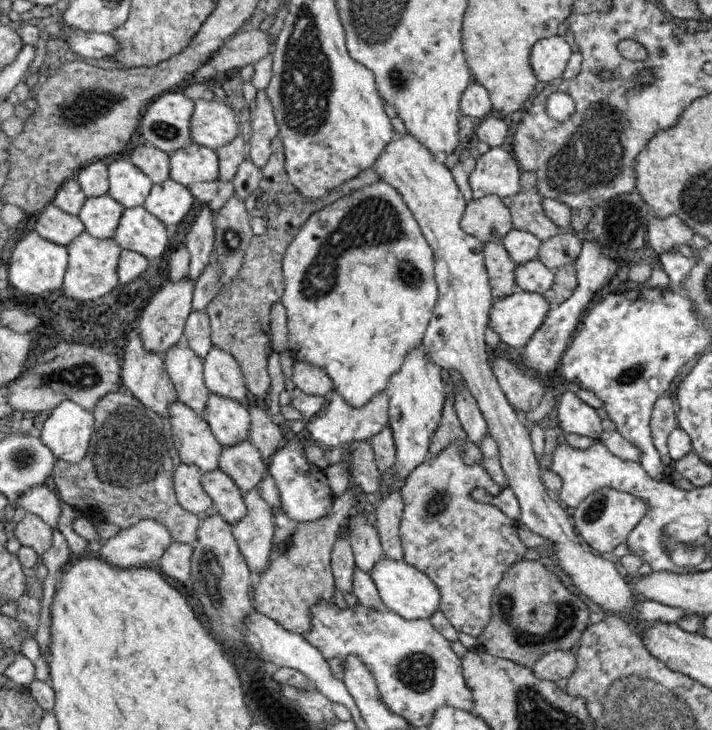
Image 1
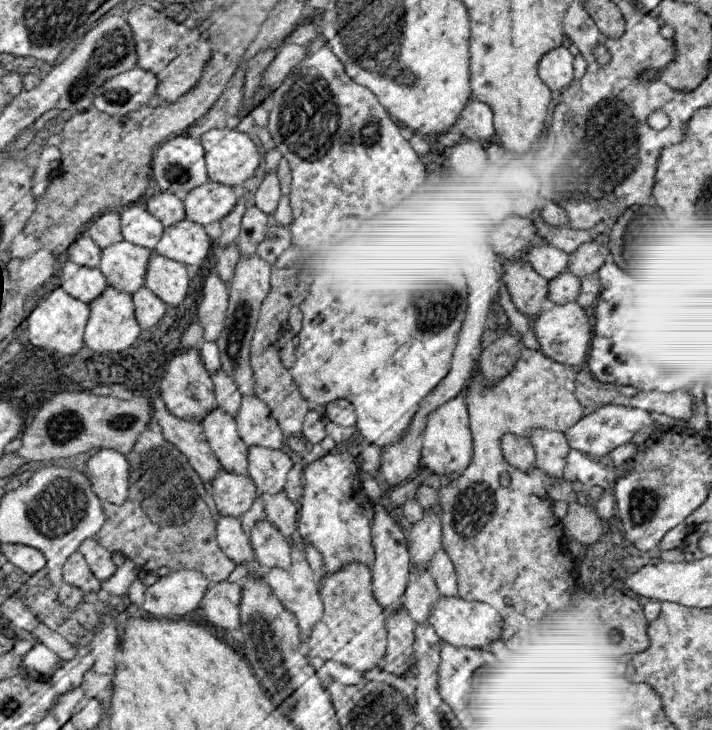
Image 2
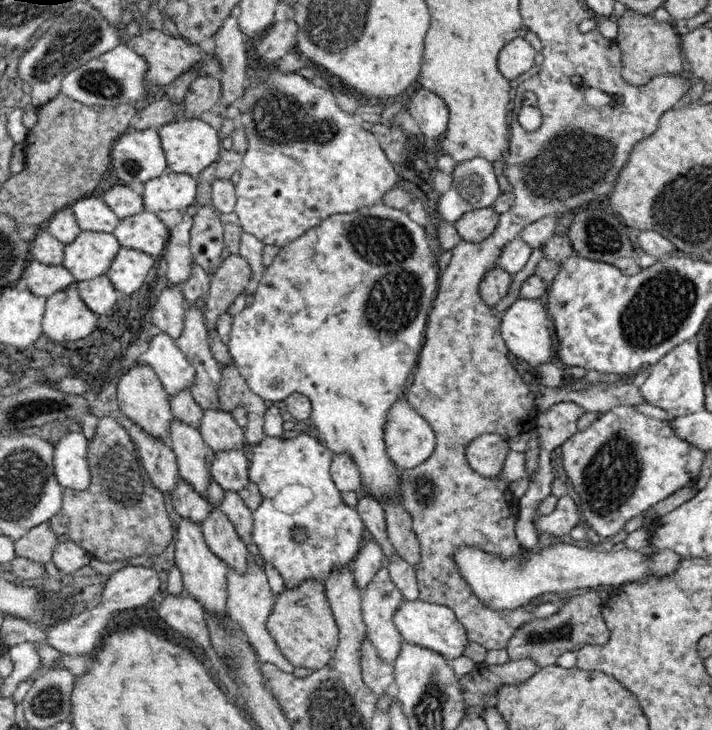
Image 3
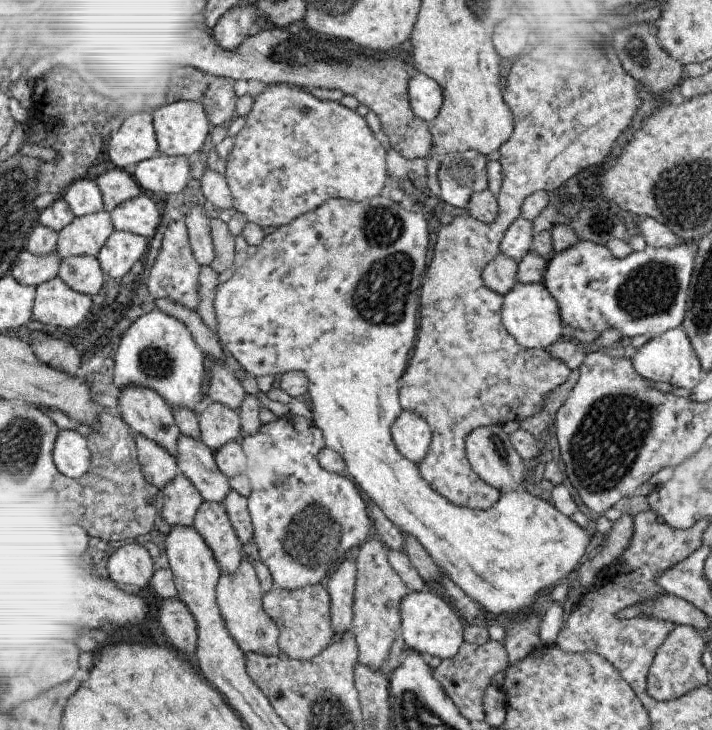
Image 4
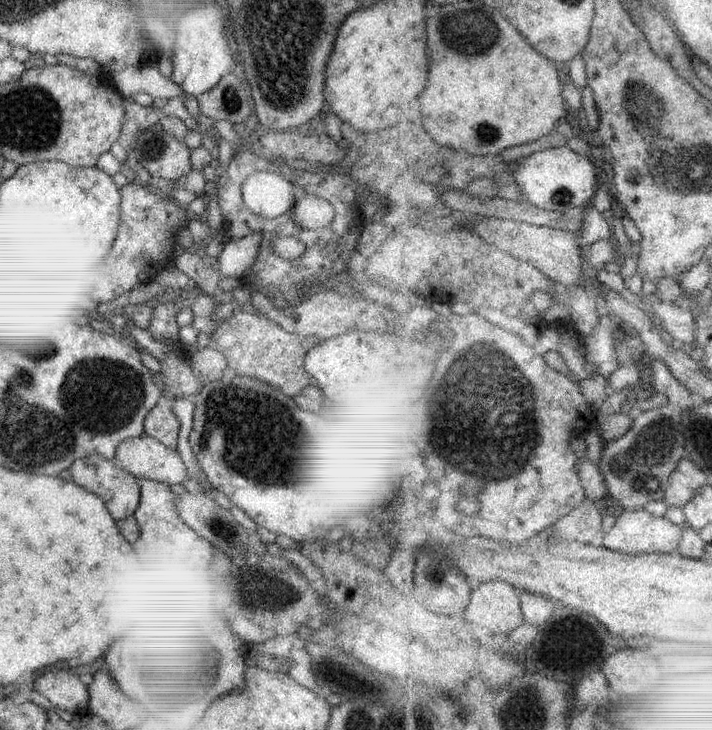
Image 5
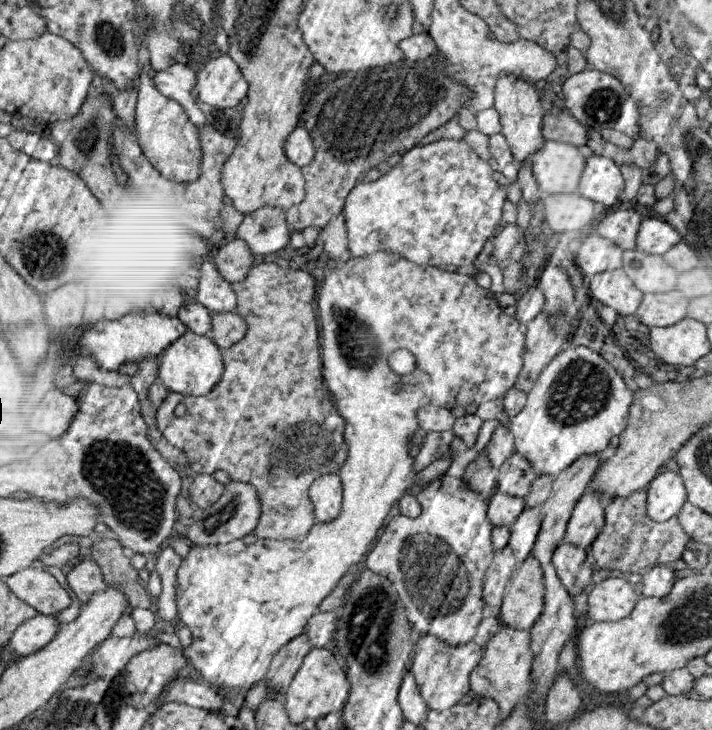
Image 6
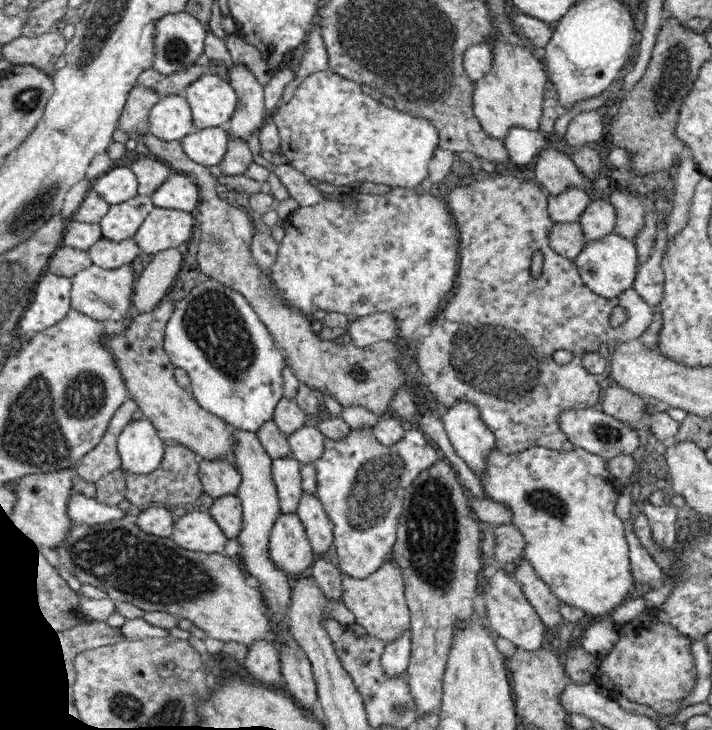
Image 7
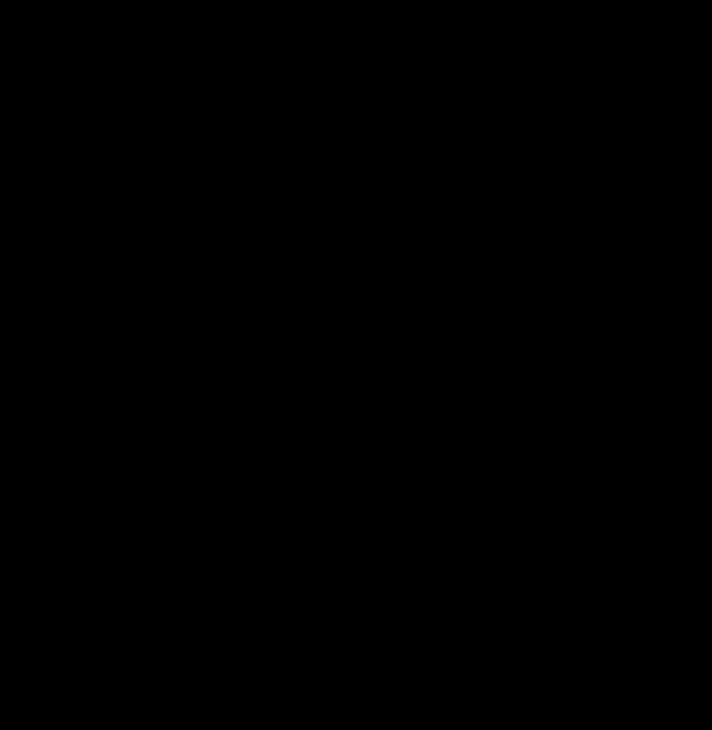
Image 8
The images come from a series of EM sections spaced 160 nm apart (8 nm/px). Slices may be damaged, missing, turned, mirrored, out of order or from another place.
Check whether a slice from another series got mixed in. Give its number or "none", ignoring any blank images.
5

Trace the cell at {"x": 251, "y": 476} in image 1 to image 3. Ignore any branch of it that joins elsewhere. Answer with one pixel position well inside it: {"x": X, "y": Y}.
{"x": 232, "y": 505}

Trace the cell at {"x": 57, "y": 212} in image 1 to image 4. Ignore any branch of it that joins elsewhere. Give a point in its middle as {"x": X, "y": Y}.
{"x": 28, "y": 269}

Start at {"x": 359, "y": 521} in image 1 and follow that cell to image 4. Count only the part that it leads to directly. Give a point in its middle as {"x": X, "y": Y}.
{"x": 378, "y": 590}

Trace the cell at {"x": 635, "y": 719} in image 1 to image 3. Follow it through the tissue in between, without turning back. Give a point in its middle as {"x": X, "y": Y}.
{"x": 655, "y": 626}

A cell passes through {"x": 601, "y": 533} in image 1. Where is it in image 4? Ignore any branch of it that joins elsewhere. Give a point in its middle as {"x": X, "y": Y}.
{"x": 614, "y": 432}

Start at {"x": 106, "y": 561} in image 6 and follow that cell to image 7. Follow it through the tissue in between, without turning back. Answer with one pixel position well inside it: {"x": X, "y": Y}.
{"x": 703, "y": 431}

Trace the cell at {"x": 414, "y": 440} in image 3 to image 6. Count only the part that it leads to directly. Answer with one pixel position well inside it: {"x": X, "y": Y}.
{"x": 326, "y": 494}

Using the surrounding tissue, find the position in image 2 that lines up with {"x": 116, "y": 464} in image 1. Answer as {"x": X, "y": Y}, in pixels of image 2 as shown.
{"x": 152, "y": 504}

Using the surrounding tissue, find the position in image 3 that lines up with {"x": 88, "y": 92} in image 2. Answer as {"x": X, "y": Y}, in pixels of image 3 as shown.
{"x": 45, "y": 77}

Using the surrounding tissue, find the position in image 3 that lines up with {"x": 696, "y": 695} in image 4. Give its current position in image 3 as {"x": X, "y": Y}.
{"x": 708, "y": 716}

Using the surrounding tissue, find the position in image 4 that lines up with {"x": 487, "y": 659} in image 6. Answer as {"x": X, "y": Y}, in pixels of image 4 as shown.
{"x": 263, "y": 620}

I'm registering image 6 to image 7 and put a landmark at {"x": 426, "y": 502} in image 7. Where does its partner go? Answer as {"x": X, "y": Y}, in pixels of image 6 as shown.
{"x": 381, "y": 588}

